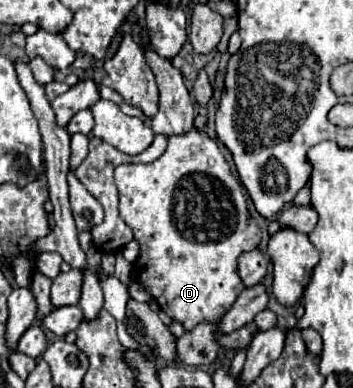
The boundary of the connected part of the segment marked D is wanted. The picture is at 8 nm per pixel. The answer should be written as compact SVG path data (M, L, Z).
M191 129L187 135L179 135L179 137L169 137L169 145L167 151L153 163L147 165L119 165L115 169L115 183L119 189L119 215L123 217L123 221L133 229L135 241L139 243L139 257L133 263L133 281L137 281L143 289L147 289L151 293L151 297L159 303L161 311L165 311L173 321L179 321L185 329L193 329L197 323L201 321L217 321L223 317L223 313L227 313L227 309L231 309L231 305L235 303L235 299L239 297L239 293L243 291L243 281L237 275L237 257L243 251L251 251L259 245L261 239L261 229L255 223L255 219L249 215L247 211L247 201L241 189L241 183L231 175L231 169L225 161L225 157L221 155L217 143L213 139L209 139L203 131L199 129Z

